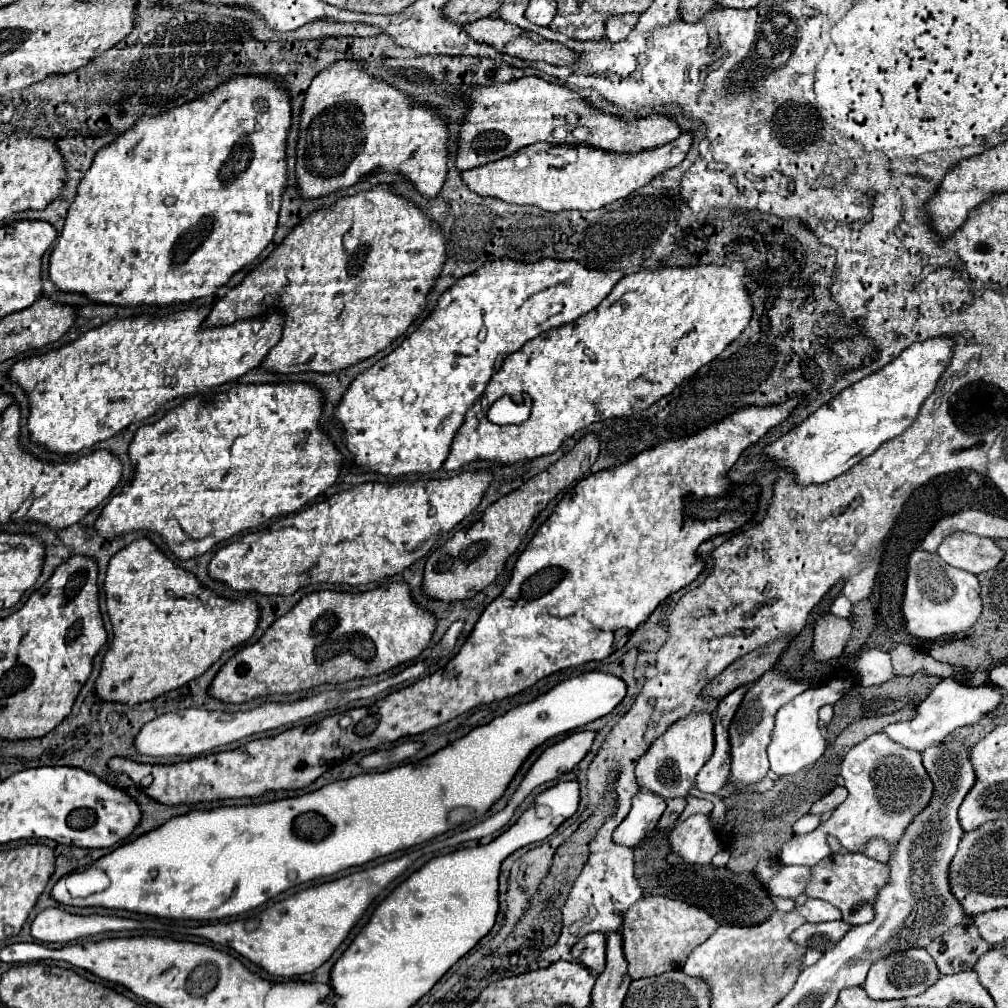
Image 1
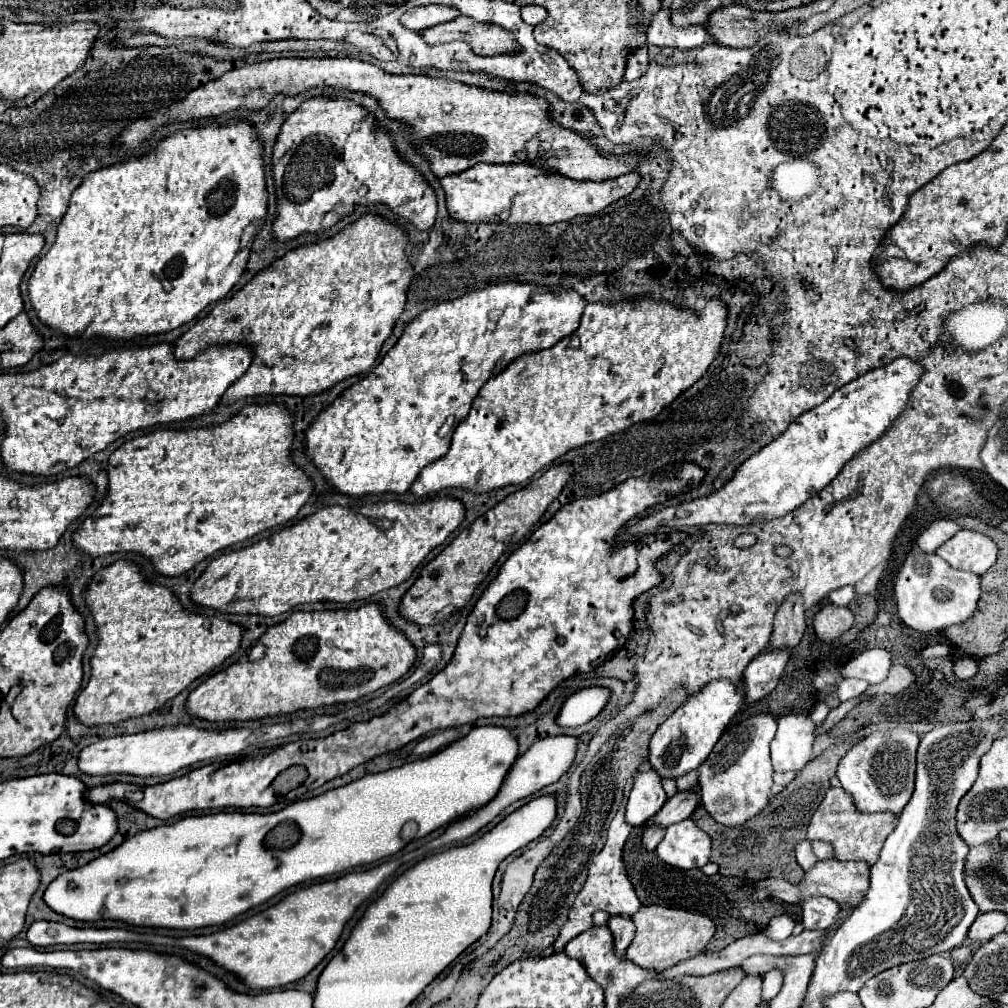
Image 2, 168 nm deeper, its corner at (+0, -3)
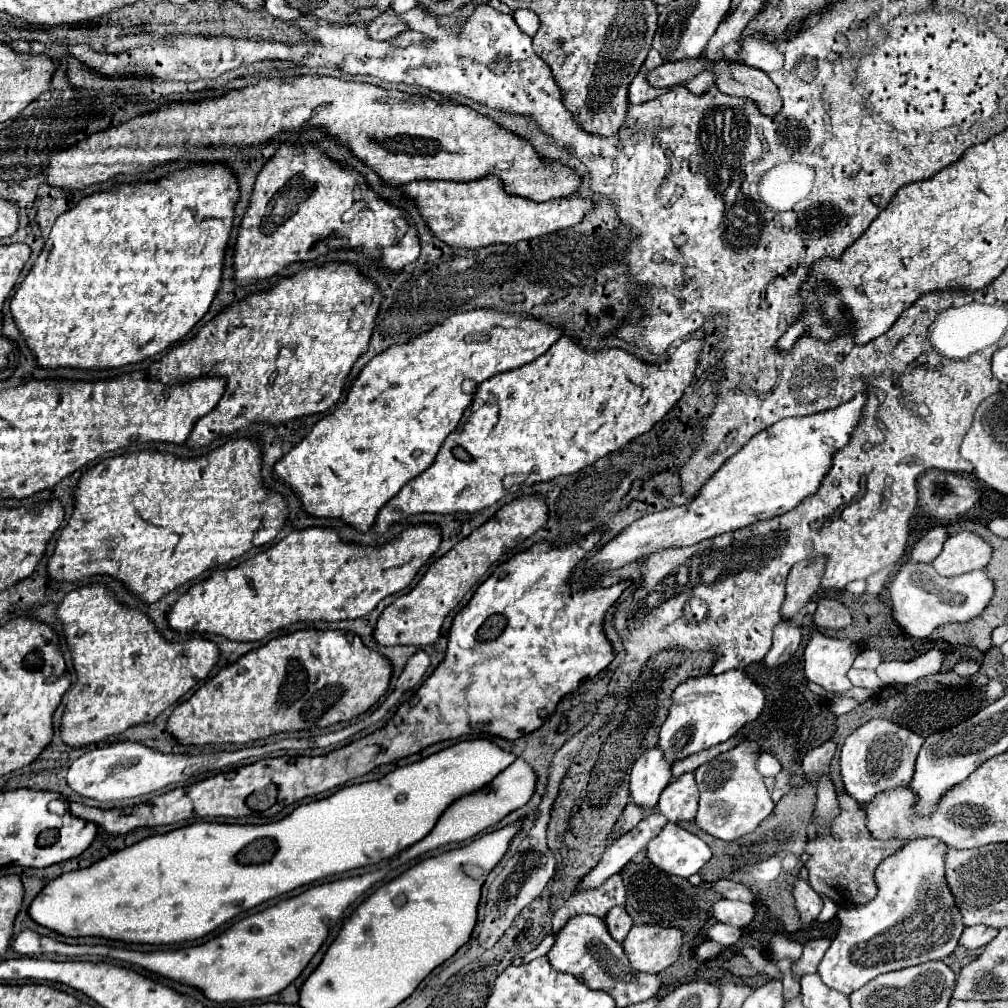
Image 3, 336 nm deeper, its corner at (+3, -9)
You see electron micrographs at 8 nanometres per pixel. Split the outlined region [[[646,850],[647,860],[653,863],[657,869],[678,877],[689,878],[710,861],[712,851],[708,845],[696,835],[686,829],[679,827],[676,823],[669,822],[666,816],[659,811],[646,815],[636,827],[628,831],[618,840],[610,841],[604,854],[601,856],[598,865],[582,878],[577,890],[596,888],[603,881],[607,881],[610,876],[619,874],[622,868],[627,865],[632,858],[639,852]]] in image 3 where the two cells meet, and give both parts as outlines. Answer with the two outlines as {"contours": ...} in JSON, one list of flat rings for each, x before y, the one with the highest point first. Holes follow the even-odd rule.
{"contours":[[[659,811,646,815,636,827,628,831,618,840,610,841,604,854,601,856,598,865,582,878,577,890,596,888,610,876,619,874,622,868,627,865,639,852,645,850,648,842,660,834,668,825,669,819]],[[672,822,648,842,645,850,647,860,657,869,685,878,698,874,712,857,702,839]]]}

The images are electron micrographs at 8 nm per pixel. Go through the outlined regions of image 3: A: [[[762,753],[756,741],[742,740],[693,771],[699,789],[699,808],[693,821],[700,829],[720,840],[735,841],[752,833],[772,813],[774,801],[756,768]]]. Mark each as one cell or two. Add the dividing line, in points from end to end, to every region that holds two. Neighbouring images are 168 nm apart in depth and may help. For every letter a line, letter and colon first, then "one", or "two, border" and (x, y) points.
A: one

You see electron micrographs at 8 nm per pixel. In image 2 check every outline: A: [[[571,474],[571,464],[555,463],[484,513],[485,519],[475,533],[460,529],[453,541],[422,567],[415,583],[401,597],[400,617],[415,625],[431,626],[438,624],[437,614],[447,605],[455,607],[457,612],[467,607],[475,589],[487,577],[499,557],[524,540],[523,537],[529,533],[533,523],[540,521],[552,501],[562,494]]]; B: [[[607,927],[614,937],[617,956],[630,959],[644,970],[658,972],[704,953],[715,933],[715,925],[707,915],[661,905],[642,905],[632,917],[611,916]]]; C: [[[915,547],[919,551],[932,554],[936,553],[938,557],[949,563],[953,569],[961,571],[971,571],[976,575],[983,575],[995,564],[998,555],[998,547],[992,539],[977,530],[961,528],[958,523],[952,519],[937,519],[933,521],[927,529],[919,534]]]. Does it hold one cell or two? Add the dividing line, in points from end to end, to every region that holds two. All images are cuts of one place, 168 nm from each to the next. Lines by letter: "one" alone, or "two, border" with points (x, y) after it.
A: one
B: two, border (632, 917), (635, 930), (626, 947), (624, 956)
C: two, border (962, 528), (943, 542), (935, 552)

